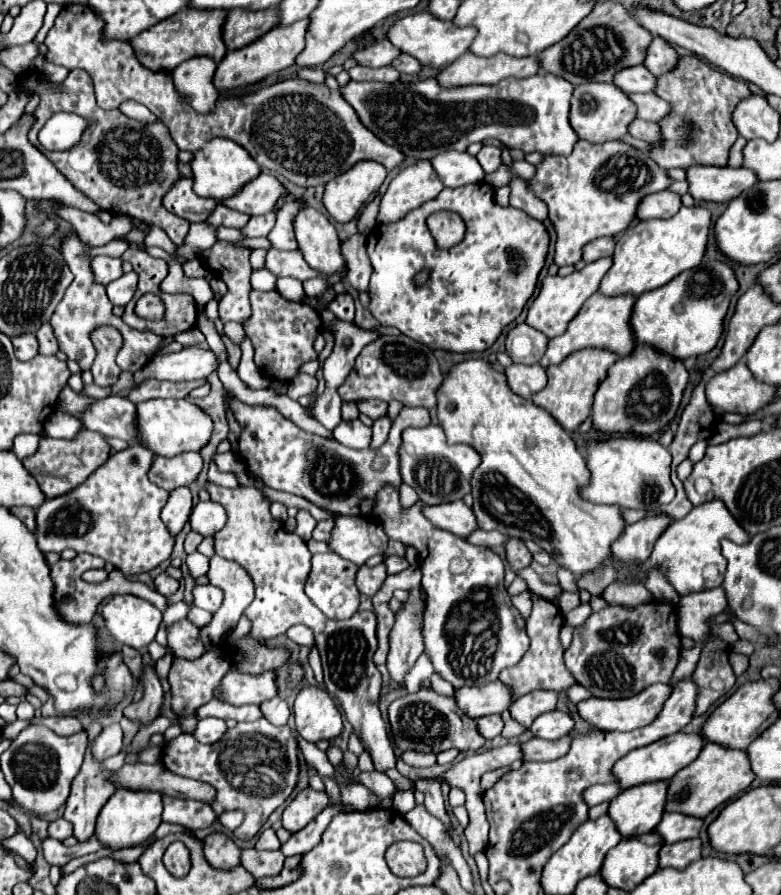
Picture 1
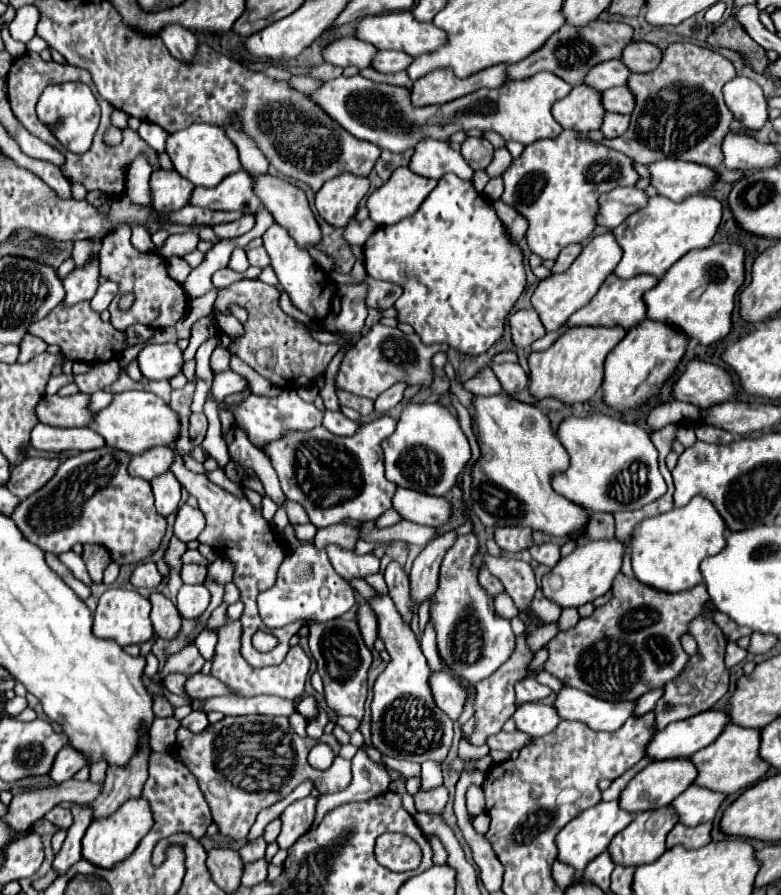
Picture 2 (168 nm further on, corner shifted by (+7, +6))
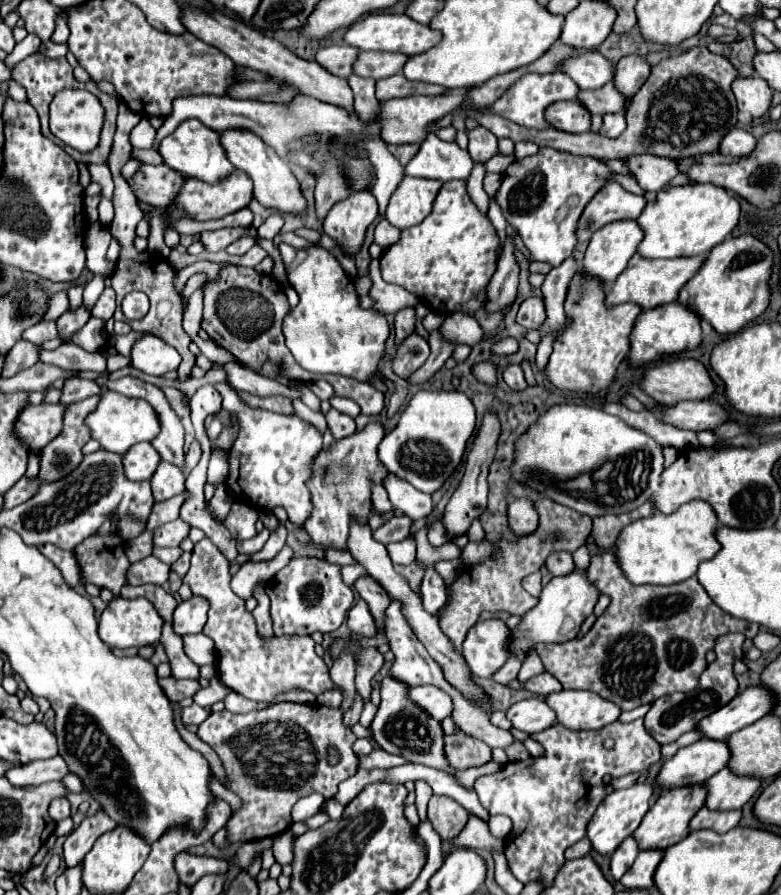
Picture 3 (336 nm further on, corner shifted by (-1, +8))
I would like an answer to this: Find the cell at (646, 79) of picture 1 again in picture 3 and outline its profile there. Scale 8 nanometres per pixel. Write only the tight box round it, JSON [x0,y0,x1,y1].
[559,52,615,90]

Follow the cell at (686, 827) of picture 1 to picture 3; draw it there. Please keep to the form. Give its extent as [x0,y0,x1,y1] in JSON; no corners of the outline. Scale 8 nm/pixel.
[705,768,761,810]

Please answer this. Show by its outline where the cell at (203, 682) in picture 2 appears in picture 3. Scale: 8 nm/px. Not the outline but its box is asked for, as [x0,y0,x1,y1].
[157,676,199,702]

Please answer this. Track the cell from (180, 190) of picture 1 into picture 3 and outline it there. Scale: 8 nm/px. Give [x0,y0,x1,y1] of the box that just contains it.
[127,164,181,208]

